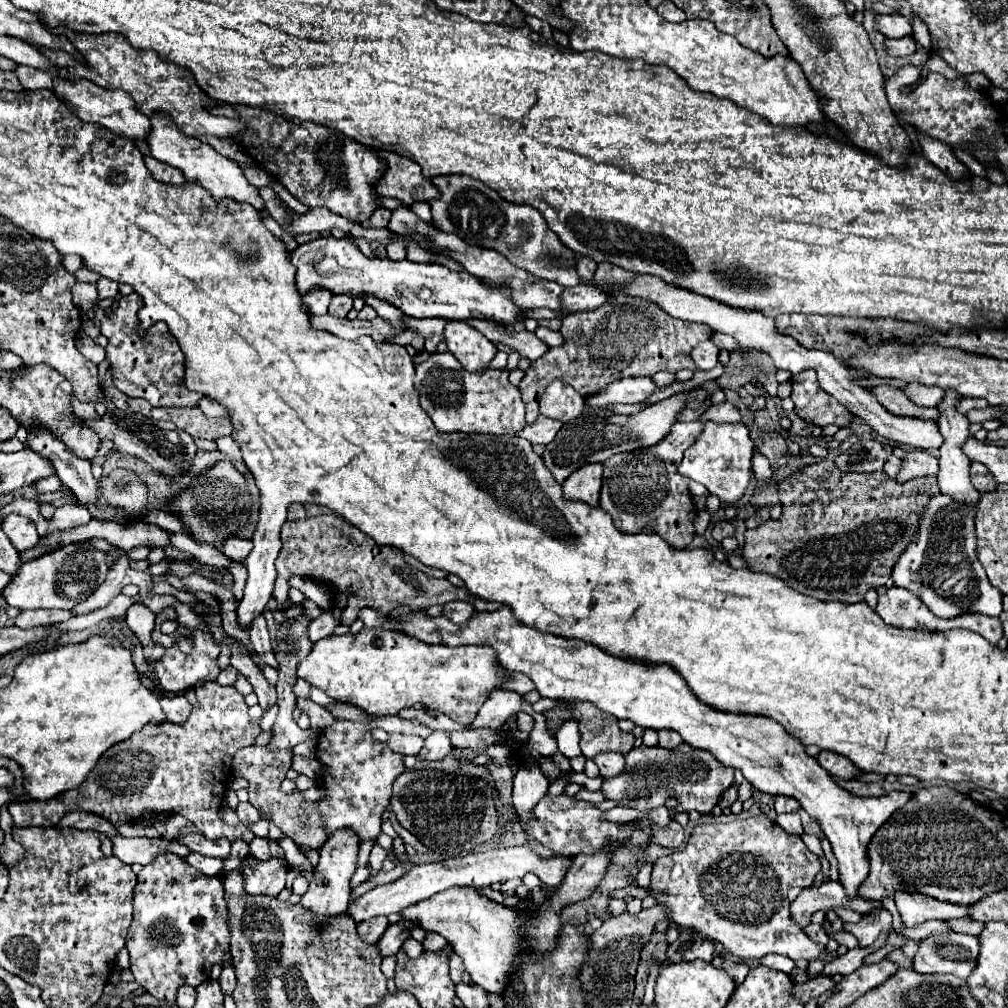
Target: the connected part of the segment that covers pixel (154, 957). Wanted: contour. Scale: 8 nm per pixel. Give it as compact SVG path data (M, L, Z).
M160 854L154 858L138 874L138 884L134 888L134 918L126 936L126 948L130 952L130 970L136 982L158 1000L172 1002L182 984L198 986L208 980L210 968L216 962L222 964L230 948L228 910L220 878L208 878L200 874L200 870L192 870L192 866L176 854Z

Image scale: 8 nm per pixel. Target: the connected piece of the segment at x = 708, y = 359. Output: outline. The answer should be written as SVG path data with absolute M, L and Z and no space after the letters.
M704 340L692 350L692 358L698 366L698 370L710 370L718 364L718 348L714 346L712 340Z

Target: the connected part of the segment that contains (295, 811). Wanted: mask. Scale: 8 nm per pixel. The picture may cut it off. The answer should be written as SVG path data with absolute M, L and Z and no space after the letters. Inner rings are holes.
M246 746L244 750L240 750L232 762L232 774L234 776L242 776L244 780L248 780L248 794L250 794L250 802L262 812L262 814L270 814L272 822L286 834L290 836L296 844L308 844L312 848L320 848L326 832L322 830L324 822L320 818L320 814L314 810L314 802L306 802L302 798L302 792L292 792L292 794L284 794L280 792L280 784L286 778L286 772L292 764L292 752L290 750L268 750L262 746Z

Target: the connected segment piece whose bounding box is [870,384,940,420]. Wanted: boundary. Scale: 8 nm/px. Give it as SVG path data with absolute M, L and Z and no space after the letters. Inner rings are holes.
M882 384L882 386L870 388L870 392L892 414L898 414L898 416L918 416L918 418L928 418L928 420L938 420L938 416L940 416L938 408L920 408L920 406L912 404L904 396L904 392L900 388L896 388L896 386Z

